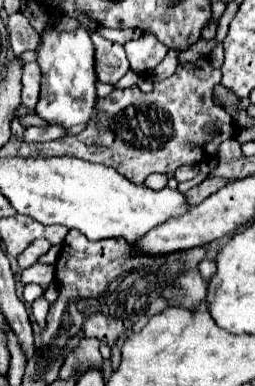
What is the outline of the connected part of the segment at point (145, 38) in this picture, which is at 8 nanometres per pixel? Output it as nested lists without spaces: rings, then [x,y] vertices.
[[[143,34],[141,38],[125,44],[131,70],[137,74],[149,74],[151,70],[155,70],[165,58],[167,50],[169,48],[165,48],[165,44],[161,44],[153,34]]]

